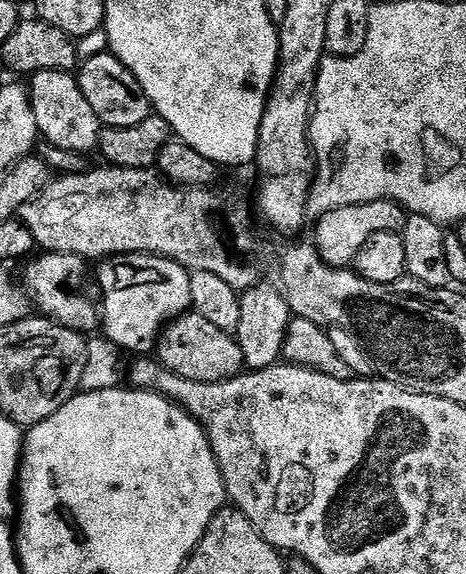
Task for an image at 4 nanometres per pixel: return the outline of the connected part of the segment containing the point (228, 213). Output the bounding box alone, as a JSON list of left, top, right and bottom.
[19,168,257,291]

